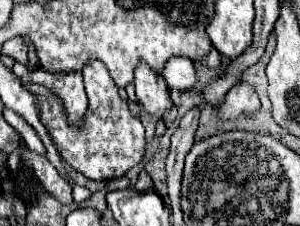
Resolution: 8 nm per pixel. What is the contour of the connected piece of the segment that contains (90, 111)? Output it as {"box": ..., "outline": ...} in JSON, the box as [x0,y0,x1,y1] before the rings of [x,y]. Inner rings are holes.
{"box":[25,58,145,180],"outline":[[[91,58],[83,68],[83,78],[85,78],[85,92],[89,98],[89,108],[85,112],[81,126],[79,124],[69,126],[65,116],[65,106],[57,94],[53,94],[41,84],[29,84],[25,88],[31,94],[35,94],[39,102],[39,118],[47,128],[61,158],[71,168],[75,168],[77,172],[81,172],[85,178],[91,180],[121,178],[129,168],[139,164],[145,154],[145,128],[141,120],[129,112],[127,102],[119,96],[117,86],[101,60]]]}

